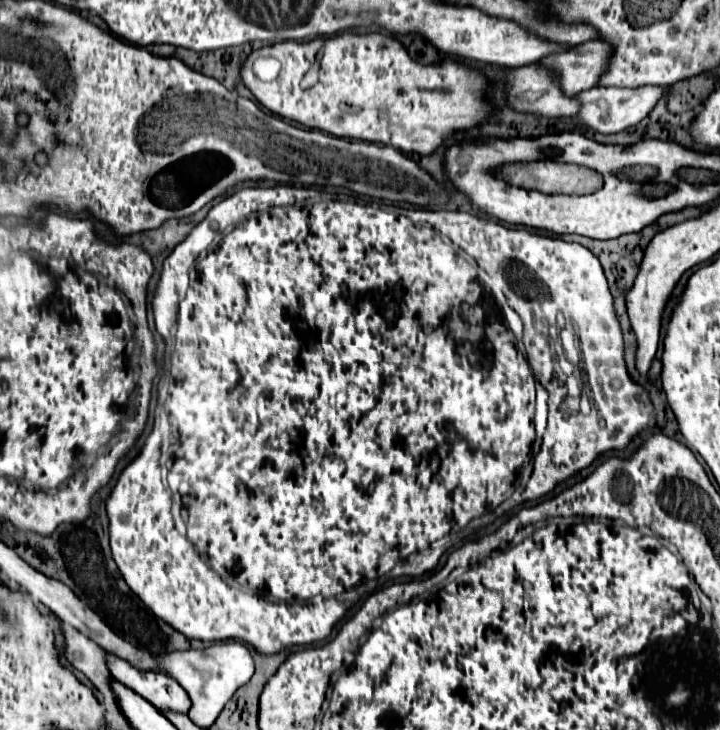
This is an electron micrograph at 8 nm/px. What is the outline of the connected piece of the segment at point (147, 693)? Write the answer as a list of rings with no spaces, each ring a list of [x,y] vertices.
[[[105,652],[107,668],[115,680],[121,680],[127,688],[141,694],[145,700],[149,700],[159,712],[163,710],[175,710],[187,714],[191,700],[185,694],[185,690],[167,674],[161,672],[145,672],[129,664],[127,660],[119,658],[113,652]]]

